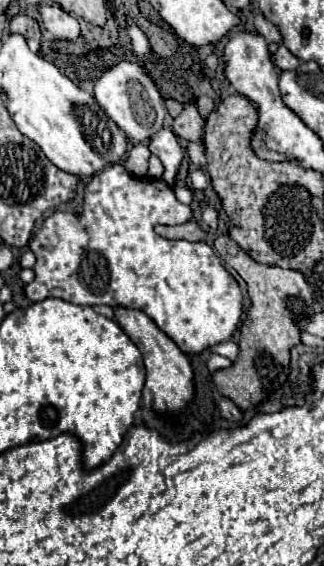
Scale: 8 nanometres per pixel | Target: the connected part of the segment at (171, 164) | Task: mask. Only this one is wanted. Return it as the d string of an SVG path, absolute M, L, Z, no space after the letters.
M163 127L159 129L151 139L149 139L149 151L155 153L163 165L165 165L165 173L163 173L163 181L167 181L169 185L173 185L173 179L175 179L175 173L177 173L177 167L183 159L183 151L181 151L181 145L177 143L177 137L171 129Z

